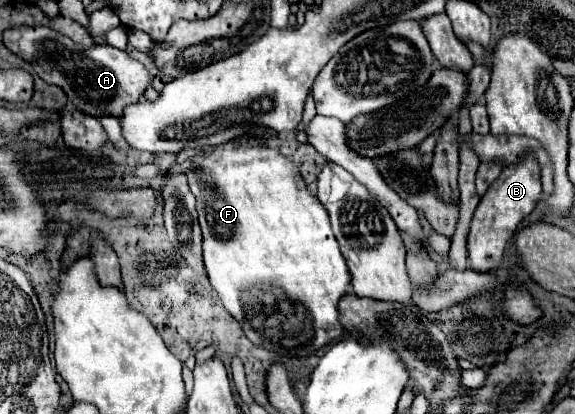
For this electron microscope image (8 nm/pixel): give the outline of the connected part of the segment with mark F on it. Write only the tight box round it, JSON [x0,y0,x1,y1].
[181,137,351,357]

